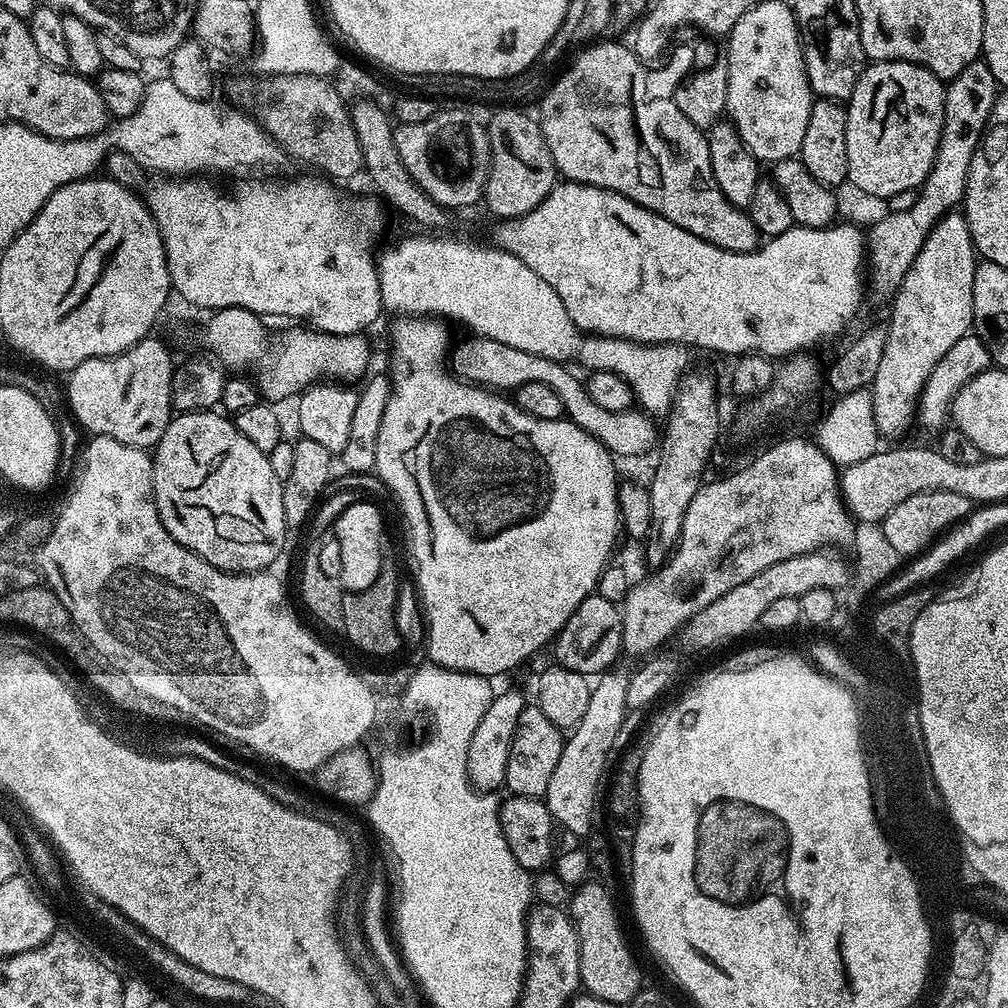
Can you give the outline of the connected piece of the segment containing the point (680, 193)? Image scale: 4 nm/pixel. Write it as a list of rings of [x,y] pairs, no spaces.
[[[604,42],[589,43],[585,47],[588,49],[553,84],[551,81],[539,101],[538,123],[556,163],[557,173],[574,184],[614,190],[630,198],[633,204],[658,213],[662,218],[674,222],[674,226],[682,226],[682,230],[708,240],[719,248],[731,252],[757,251],[762,233],[745,209],[736,207],[724,197],[714,178],[707,135],[694,126],[694,122],[690,122],[682,110],[678,110],[675,99],[670,99],[656,100],[656,112],[660,111],[660,116],[664,116],[664,120],[660,120],[660,140],[656,140],[656,136],[642,136],[637,131],[632,94],[632,76],[639,74],[642,62],[629,45],[627,48],[624,44],[600,43]]]

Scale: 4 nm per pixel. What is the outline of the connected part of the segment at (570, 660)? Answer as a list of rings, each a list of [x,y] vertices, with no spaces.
[[[593,594],[584,599],[570,614],[564,629],[554,637],[554,652],[557,665],[561,668],[574,670],[587,676],[599,675],[608,670],[608,666],[621,653],[624,638],[624,627],[620,621],[621,609],[614,602]]]

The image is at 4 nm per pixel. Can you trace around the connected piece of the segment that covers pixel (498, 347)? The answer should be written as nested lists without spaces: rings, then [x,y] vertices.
[[[472,334],[469,337],[469,340],[459,346],[457,354],[456,351],[454,354],[454,360],[456,356],[456,364],[462,372],[460,374],[467,379],[498,390],[508,390],[504,388],[515,390],[526,382],[545,383],[562,398],[564,416],[582,430],[586,430],[591,436],[597,436],[607,446],[613,457],[640,456],[651,446],[653,449],[657,443],[658,428],[656,432],[655,426],[648,421],[651,419],[643,411],[615,412],[598,406],[598,402],[590,398],[585,381],[579,380],[574,373],[567,372],[564,369],[567,367],[561,361],[526,354],[526,350],[514,350],[514,346],[506,346],[502,342],[492,340],[489,336]]]

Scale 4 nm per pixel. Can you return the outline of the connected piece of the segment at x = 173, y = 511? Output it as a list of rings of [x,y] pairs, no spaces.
[[[216,410],[181,412],[173,415],[162,434],[162,438],[156,444],[154,455],[152,456],[152,497],[156,499],[156,509],[160,515],[161,522],[179,544],[186,546],[206,562],[210,562],[210,566],[221,568],[223,572],[259,572],[272,566],[268,564],[274,563],[279,558],[280,551],[284,548],[284,535],[286,535],[284,515],[282,514],[283,489],[283,483],[278,478],[274,478],[274,470],[270,470],[268,453],[260,450],[254,442],[246,438],[245,434],[240,433],[235,423],[227,415]]]

